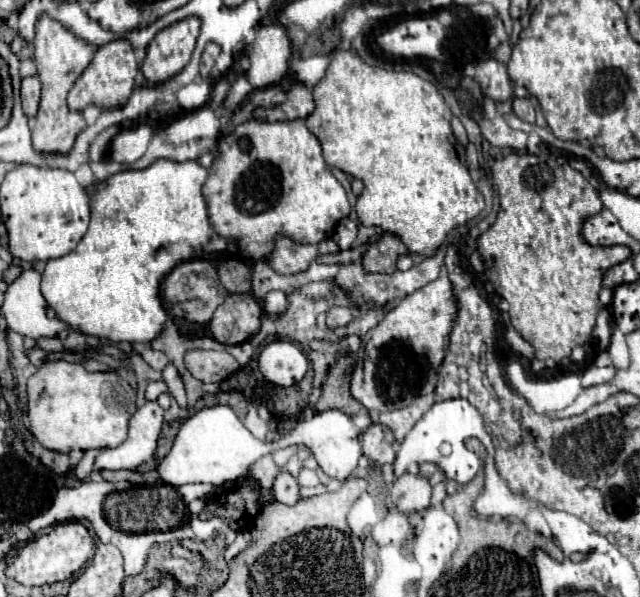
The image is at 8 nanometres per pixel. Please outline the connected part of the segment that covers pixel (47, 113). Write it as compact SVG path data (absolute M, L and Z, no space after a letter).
M40 17L40 21L36 23L34 63L38 69L38 79L42 83L42 97L40 97L40 109L36 115L36 123L32 129L32 145L38 153L66 155L66 153L70 153L78 133L82 129L86 129L84 115L78 111L70 111L66 107L66 95L72 89L74 81L90 65L94 51L96 49L92 45L86 45L84 41L74 37L58 21L52 21L48 17Z

